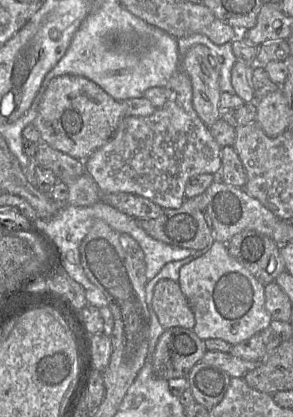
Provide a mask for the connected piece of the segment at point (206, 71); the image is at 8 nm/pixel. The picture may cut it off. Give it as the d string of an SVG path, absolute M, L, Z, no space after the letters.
M198 44L183 57L182 71L192 83L193 108L209 128L221 118L219 86L223 58L209 48Z

